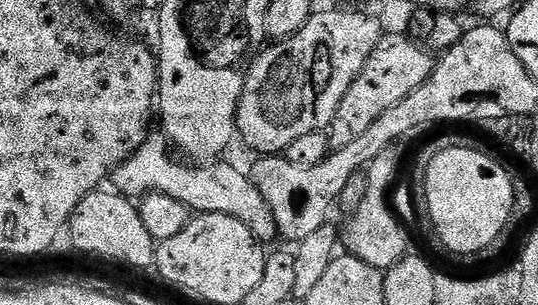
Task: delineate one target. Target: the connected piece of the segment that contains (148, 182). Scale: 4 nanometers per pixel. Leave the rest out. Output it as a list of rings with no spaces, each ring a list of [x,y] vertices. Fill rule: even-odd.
[[[151,134],[140,145],[140,149],[136,149],[129,159],[125,159],[112,172],[112,183],[113,179],[115,183],[113,186],[127,197],[167,195],[174,197],[194,213],[220,213],[236,217],[240,225],[248,225],[250,232],[263,245],[269,245],[273,239],[279,238],[278,226],[272,217],[272,211],[268,209],[268,203],[260,197],[260,191],[256,189],[253,178],[247,172],[245,175],[244,172],[222,163],[226,161],[214,161],[209,165],[191,165],[181,158],[173,159],[169,150],[171,151],[171,148],[161,134]]]

